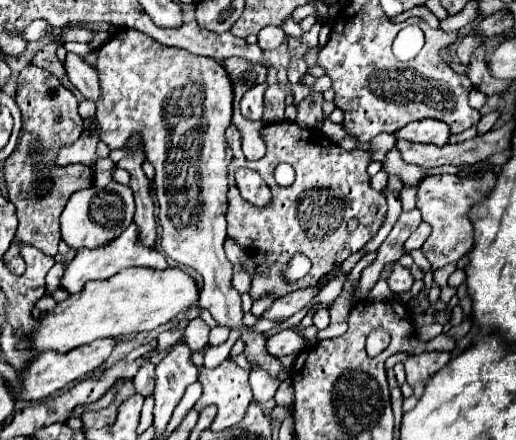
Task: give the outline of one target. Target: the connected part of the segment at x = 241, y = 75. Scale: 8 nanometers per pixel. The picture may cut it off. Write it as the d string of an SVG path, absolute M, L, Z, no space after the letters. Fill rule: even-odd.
M229 57L225 61L221 61L221 65L225 67L231 83L233 83L233 109L239 109L239 101L241 97L255 85L265 83L267 77L267 69L263 65L257 63L249 63L245 59L237 59L237 57Z

